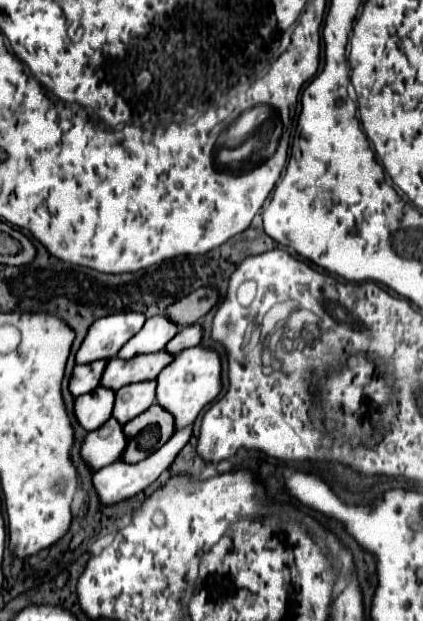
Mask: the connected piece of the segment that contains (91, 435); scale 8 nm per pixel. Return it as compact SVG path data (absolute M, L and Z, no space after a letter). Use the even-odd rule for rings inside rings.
M109 418L97 430L87 432L87 436L81 442L79 456L91 470L101 470L103 466L117 462L123 450L125 450L123 426L115 418Z

